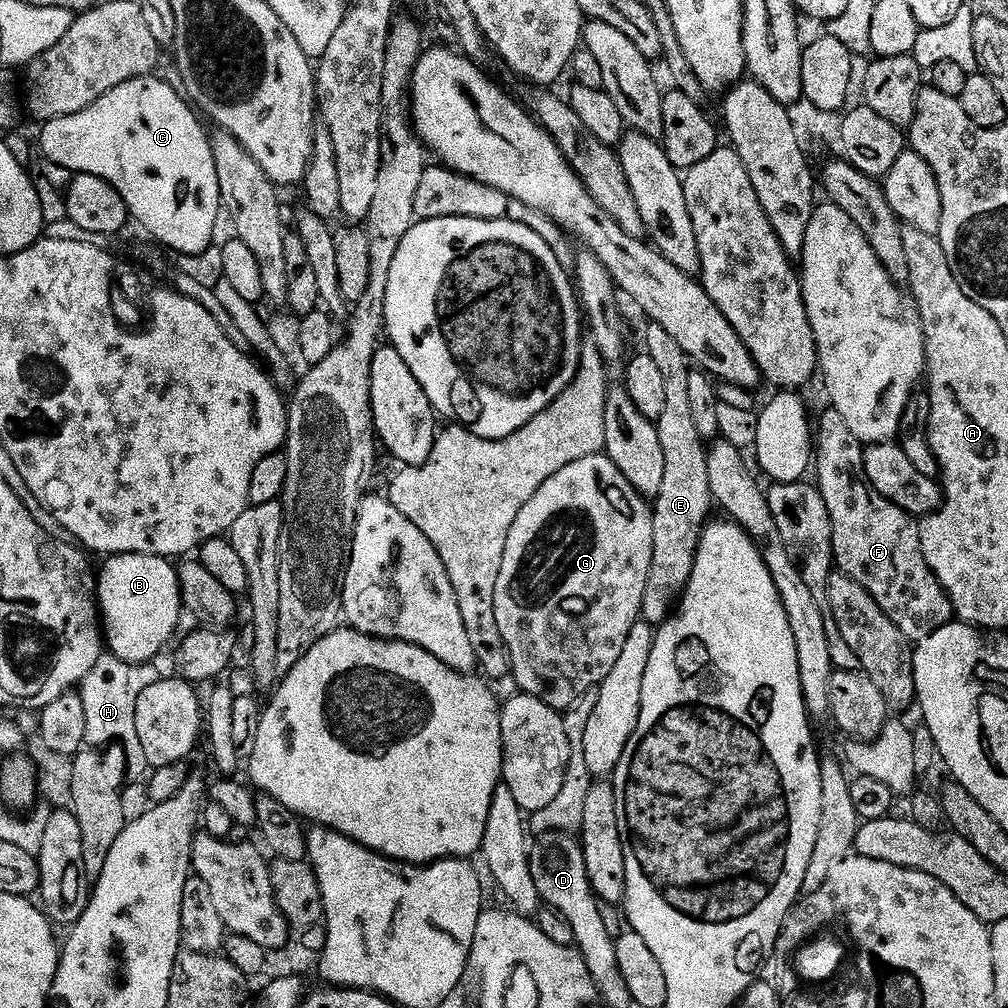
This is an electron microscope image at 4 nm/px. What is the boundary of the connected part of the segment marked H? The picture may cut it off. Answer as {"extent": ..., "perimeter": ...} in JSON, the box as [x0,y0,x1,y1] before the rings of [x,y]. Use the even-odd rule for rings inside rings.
{"extent":[78,651,158,781],"perimeter":[[[105,651],[90,666],[78,685],[83,697],[85,712],[85,734],[83,743],[88,746],[108,746],[111,740],[117,740],[119,751],[124,758],[124,771],[129,781],[141,779],[149,771],[149,764],[142,745],[138,740],[134,724],[135,702],[138,694],[158,678],[155,663],[131,664],[118,658],[112,652]]]}

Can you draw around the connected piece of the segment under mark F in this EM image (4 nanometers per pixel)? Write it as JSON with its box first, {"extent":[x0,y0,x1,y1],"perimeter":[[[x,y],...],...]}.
{"extent":[814,406,954,641],"perimeter":[[[830,406],[825,407],[825,412],[820,416],[820,430],[816,430],[814,434],[814,472],[815,468],[814,483],[819,488],[830,514],[832,559],[835,567],[865,588],[870,598],[878,602],[886,618],[890,618],[890,622],[894,622],[894,626],[898,626],[898,630],[902,630],[902,634],[909,641],[926,638],[926,634],[938,630],[938,626],[949,623],[954,616],[952,600],[944,592],[922,554],[922,546],[918,542],[919,523],[868,485],[864,478],[862,441],[850,434],[850,426],[846,426],[842,414],[838,414],[838,410]]]}

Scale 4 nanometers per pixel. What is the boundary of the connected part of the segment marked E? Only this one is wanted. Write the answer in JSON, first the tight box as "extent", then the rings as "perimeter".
{"extent":[640,323,714,626],"perimeter":[[[649,323],[647,327],[643,347],[654,358],[654,362],[658,362],[658,367],[666,378],[666,407],[654,421],[658,430],[658,442],[662,442],[662,486],[658,486],[651,501],[654,538],[650,570],[646,574],[646,590],[640,607],[643,619],[656,626],[669,615],[692,576],[696,547],[701,531],[710,519],[708,507],[713,507],[714,501],[706,474],[706,444],[698,430],[694,430],[690,398],[686,396],[689,357],[684,355],[682,346],[678,346],[678,342],[662,326]]]}

